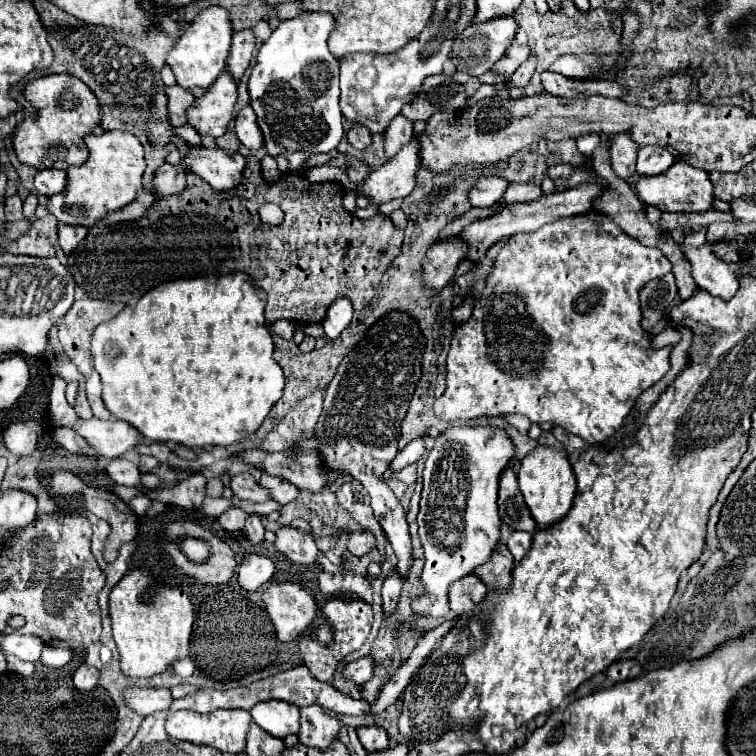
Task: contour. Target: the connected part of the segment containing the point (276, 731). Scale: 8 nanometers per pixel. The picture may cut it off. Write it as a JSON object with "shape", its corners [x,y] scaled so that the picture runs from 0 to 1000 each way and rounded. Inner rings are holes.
{"shape":[[[349,926],[347,931],[331,937],[331,947],[347,966],[365,976],[392,971],[397,958],[394,934],[373,926]]]}

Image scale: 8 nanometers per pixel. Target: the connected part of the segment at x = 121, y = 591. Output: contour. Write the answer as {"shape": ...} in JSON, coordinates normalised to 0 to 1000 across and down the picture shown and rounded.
{"shape":[[[177,751],[169,754],[148,778],[143,802],[161,889],[167,894],[196,897],[217,889],[228,876],[249,868],[257,804],[241,778],[217,775],[206,770],[196,754]]]}

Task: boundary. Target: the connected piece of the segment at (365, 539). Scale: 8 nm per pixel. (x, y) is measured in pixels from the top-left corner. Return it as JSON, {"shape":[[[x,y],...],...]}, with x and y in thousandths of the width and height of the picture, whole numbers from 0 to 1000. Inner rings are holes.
{"shape":[[[468,704],[460,709],[460,728],[468,735],[481,735],[484,730],[489,730],[495,725],[497,714],[489,704]]]}

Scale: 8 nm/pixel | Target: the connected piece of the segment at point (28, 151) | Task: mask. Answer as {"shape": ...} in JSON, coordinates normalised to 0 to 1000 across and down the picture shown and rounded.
{"shape":[[[71,98],[37,108],[32,116],[32,130],[42,138],[49,155],[34,155],[29,161],[24,161],[19,172],[16,190],[24,212],[48,225],[87,225],[90,220],[111,217],[111,212],[116,209],[116,198],[108,183],[132,164],[135,153],[130,132],[119,122],[119,116],[93,98]]]}

